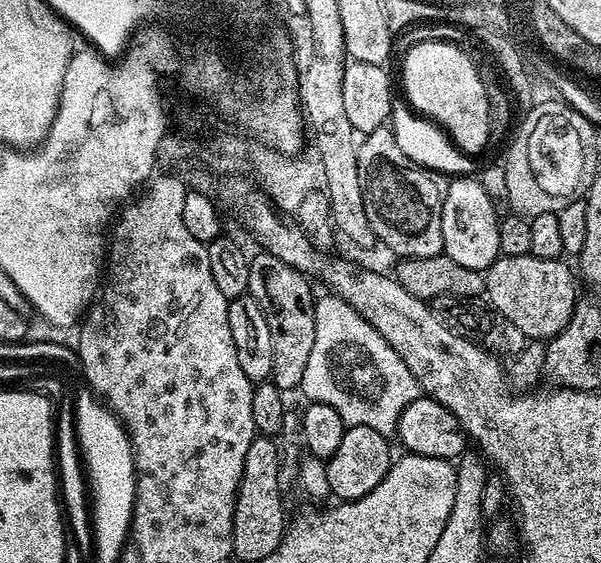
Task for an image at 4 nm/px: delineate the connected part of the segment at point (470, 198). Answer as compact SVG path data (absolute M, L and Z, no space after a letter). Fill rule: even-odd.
M466 174L450 179L446 183L443 202L444 255L450 256L460 266L484 273L485 269L491 267L501 255L499 250L500 225L499 214L491 198L487 198L487 190L483 190L480 179Z

